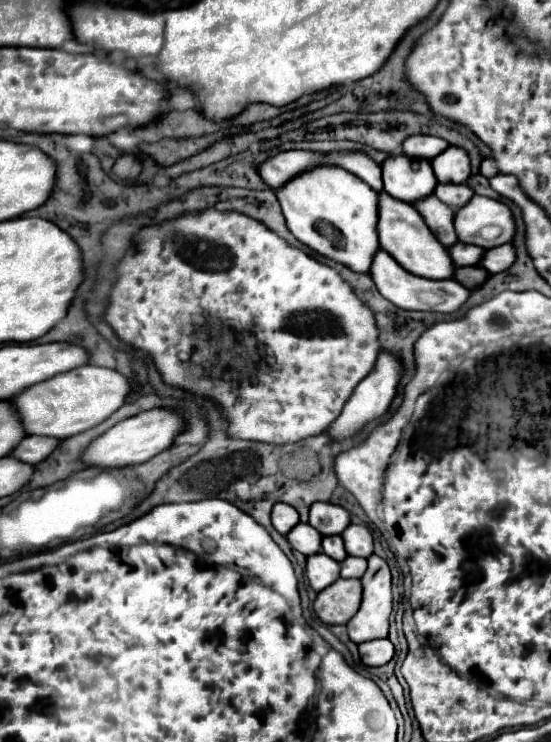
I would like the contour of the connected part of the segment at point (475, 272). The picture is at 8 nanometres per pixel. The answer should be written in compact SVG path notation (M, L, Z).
M456 267L456 273L454 273L454 279L460 281L470 291L478 289L488 277L490 277L488 271L482 267Z

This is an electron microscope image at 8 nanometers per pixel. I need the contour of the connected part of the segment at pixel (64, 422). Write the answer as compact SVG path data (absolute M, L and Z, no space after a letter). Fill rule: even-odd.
M84 365L68 373L60 373L48 381L42 381L40 385L32 385L32 389L18 393L10 401L16 401L16 409L20 409L24 425L28 425L28 435L68 439L106 421L126 403L128 393L130 383L122 373L114 369Z

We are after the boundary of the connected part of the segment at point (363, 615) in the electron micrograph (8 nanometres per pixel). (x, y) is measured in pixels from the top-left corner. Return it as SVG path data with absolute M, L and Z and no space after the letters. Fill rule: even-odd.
M378 555L368 557L368 569L362 575L362 605L348 621L348 635L354 643L388 637L388 617L392 611L390 569Z

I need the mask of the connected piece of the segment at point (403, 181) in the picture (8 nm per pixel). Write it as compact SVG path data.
M404 155L388 157L382 163L384 191L404 203L416 203L434 193L438 181L428 161L406 161Z

